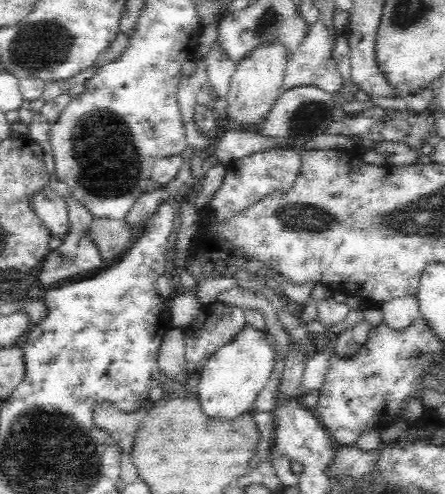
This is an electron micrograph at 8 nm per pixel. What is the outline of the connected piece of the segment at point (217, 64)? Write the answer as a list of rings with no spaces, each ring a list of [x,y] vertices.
[[[220,39],[214,40],[207,52],[207,80],[215,96],[226,96],[237,62],[230,59]]]

